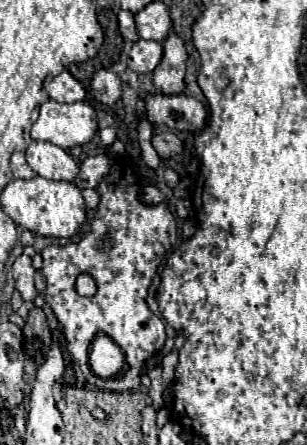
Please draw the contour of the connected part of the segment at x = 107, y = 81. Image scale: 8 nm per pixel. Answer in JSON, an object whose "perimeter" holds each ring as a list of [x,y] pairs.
{"perimeter":[[[100,69],[92,77],[92,93],[96,101],[104,105],[114,105],[122,95],[122,81],[116,73],[108,69]]]}

